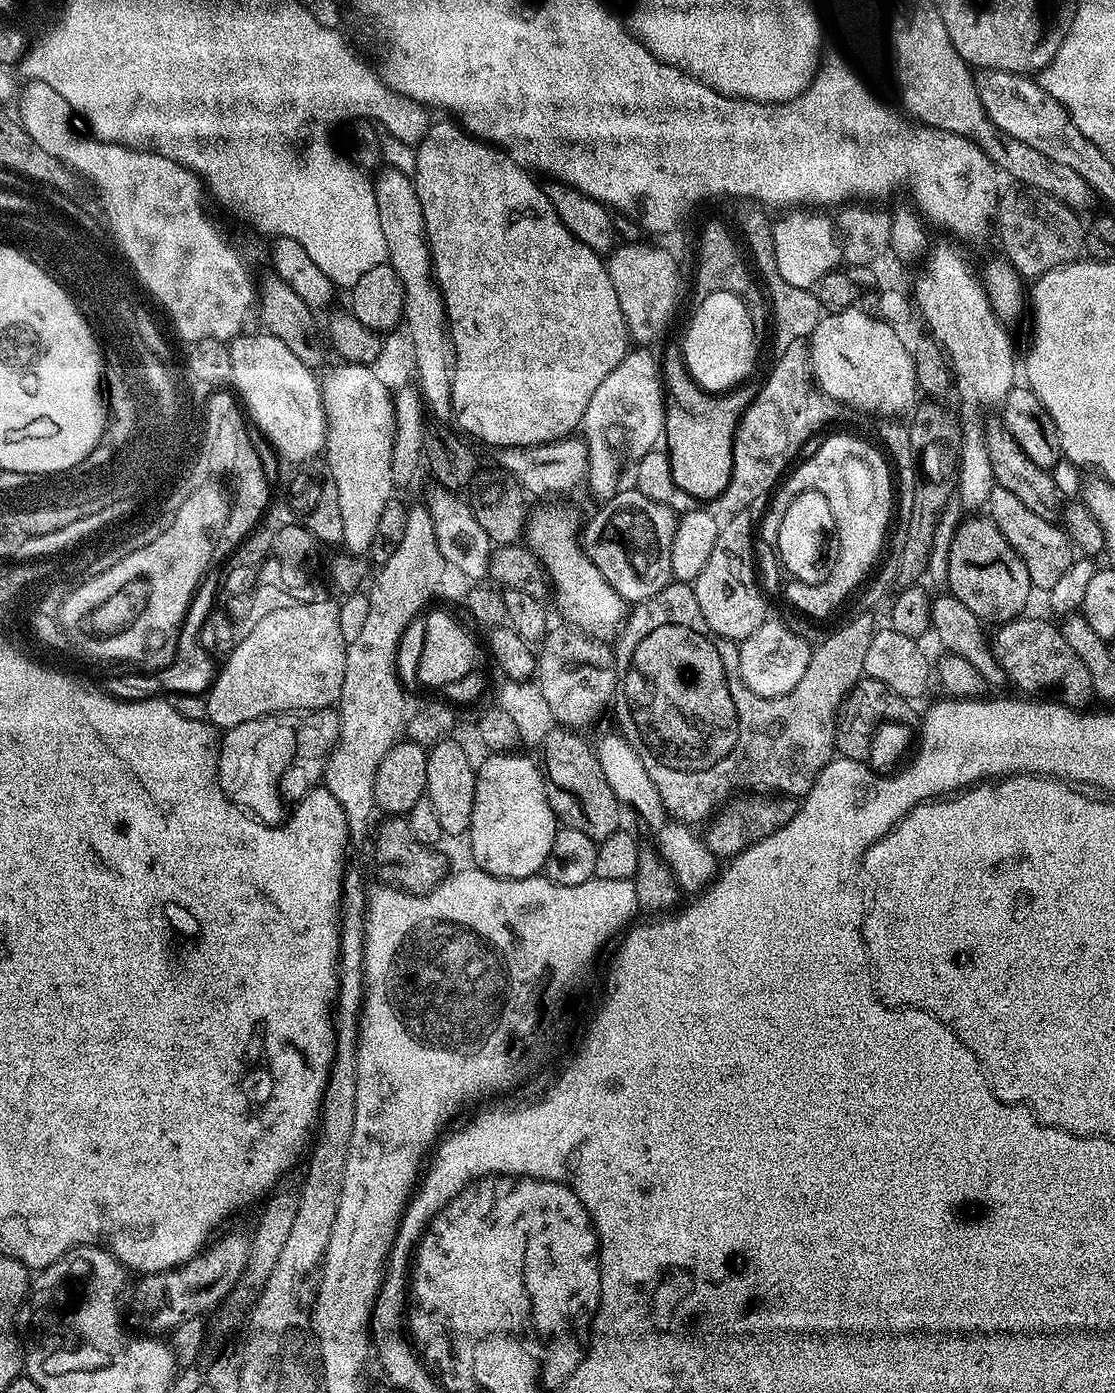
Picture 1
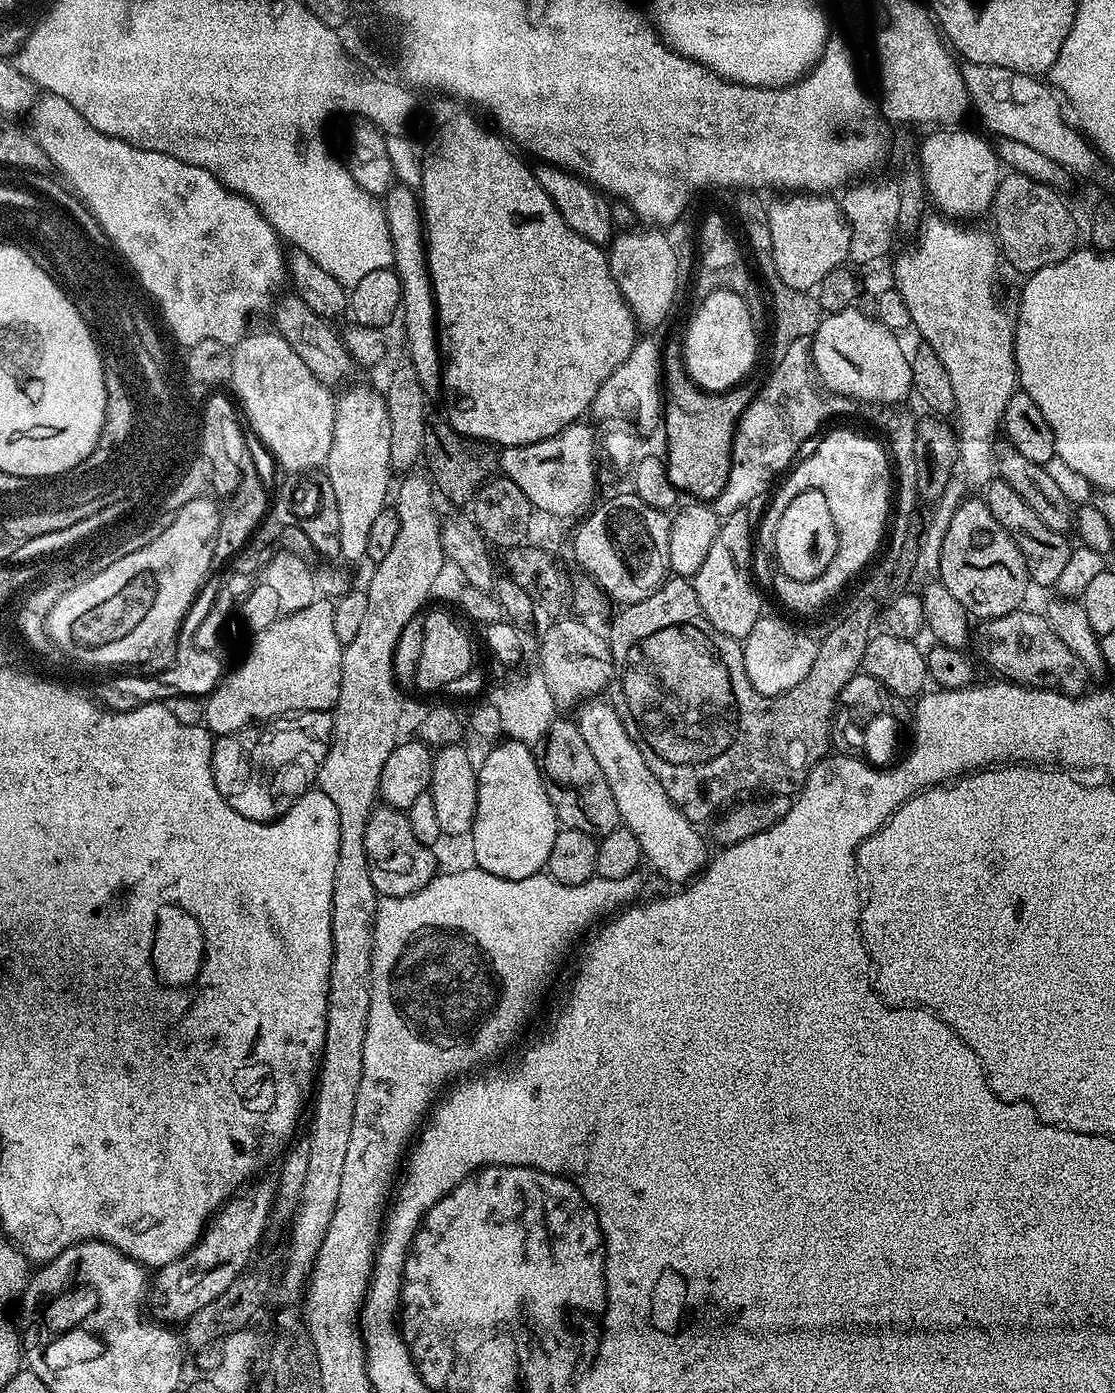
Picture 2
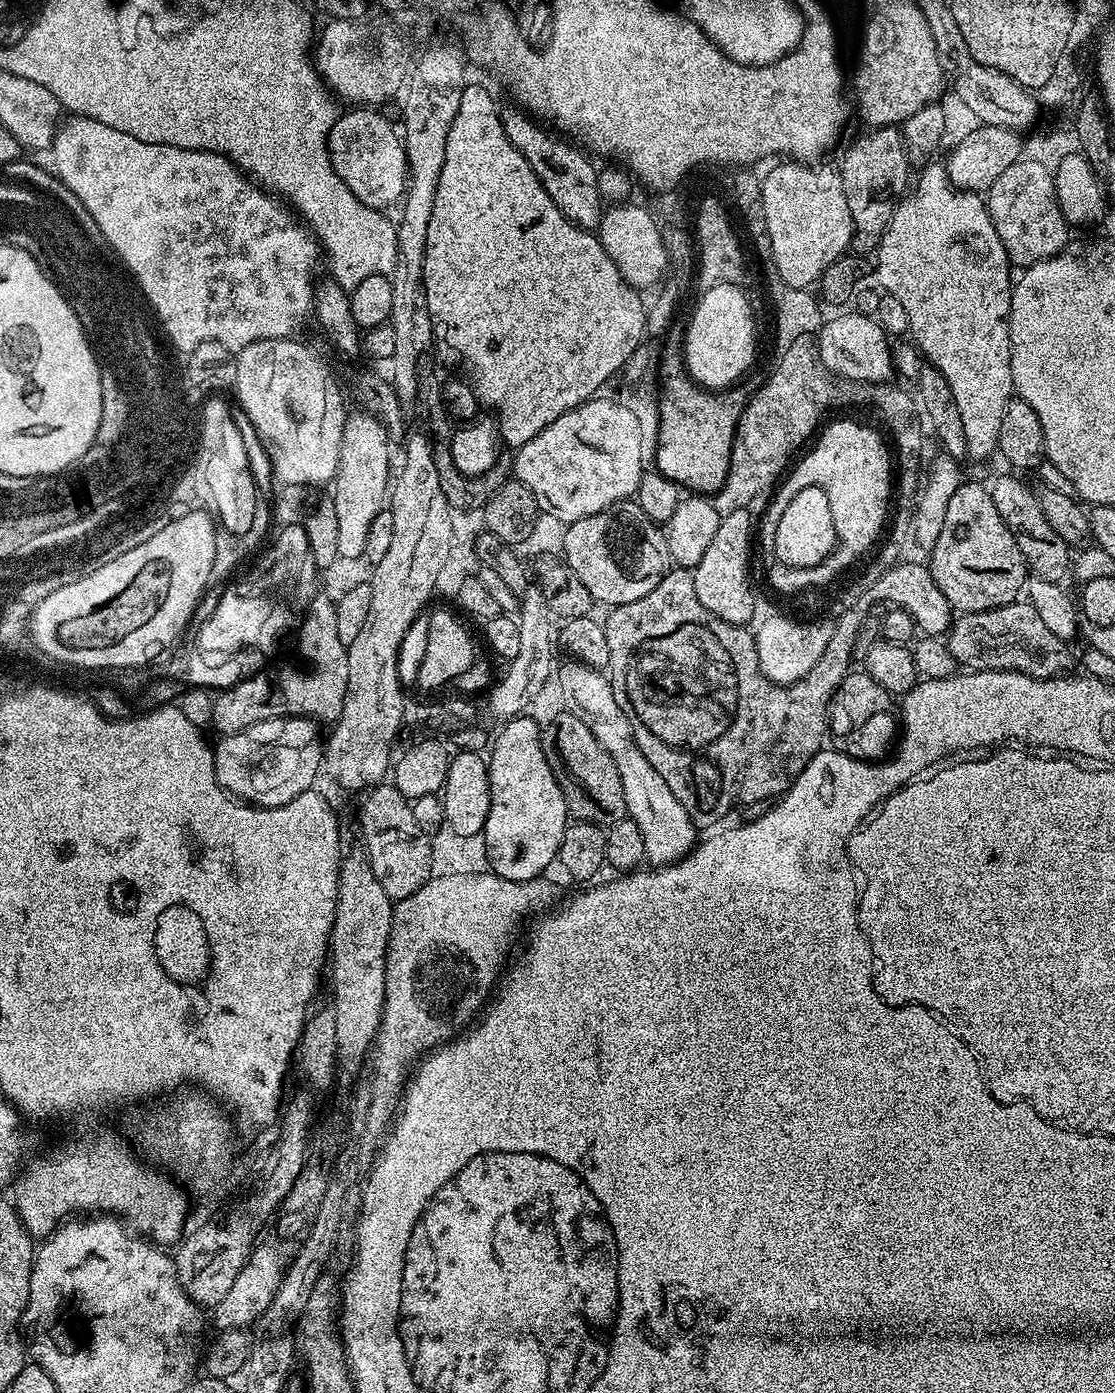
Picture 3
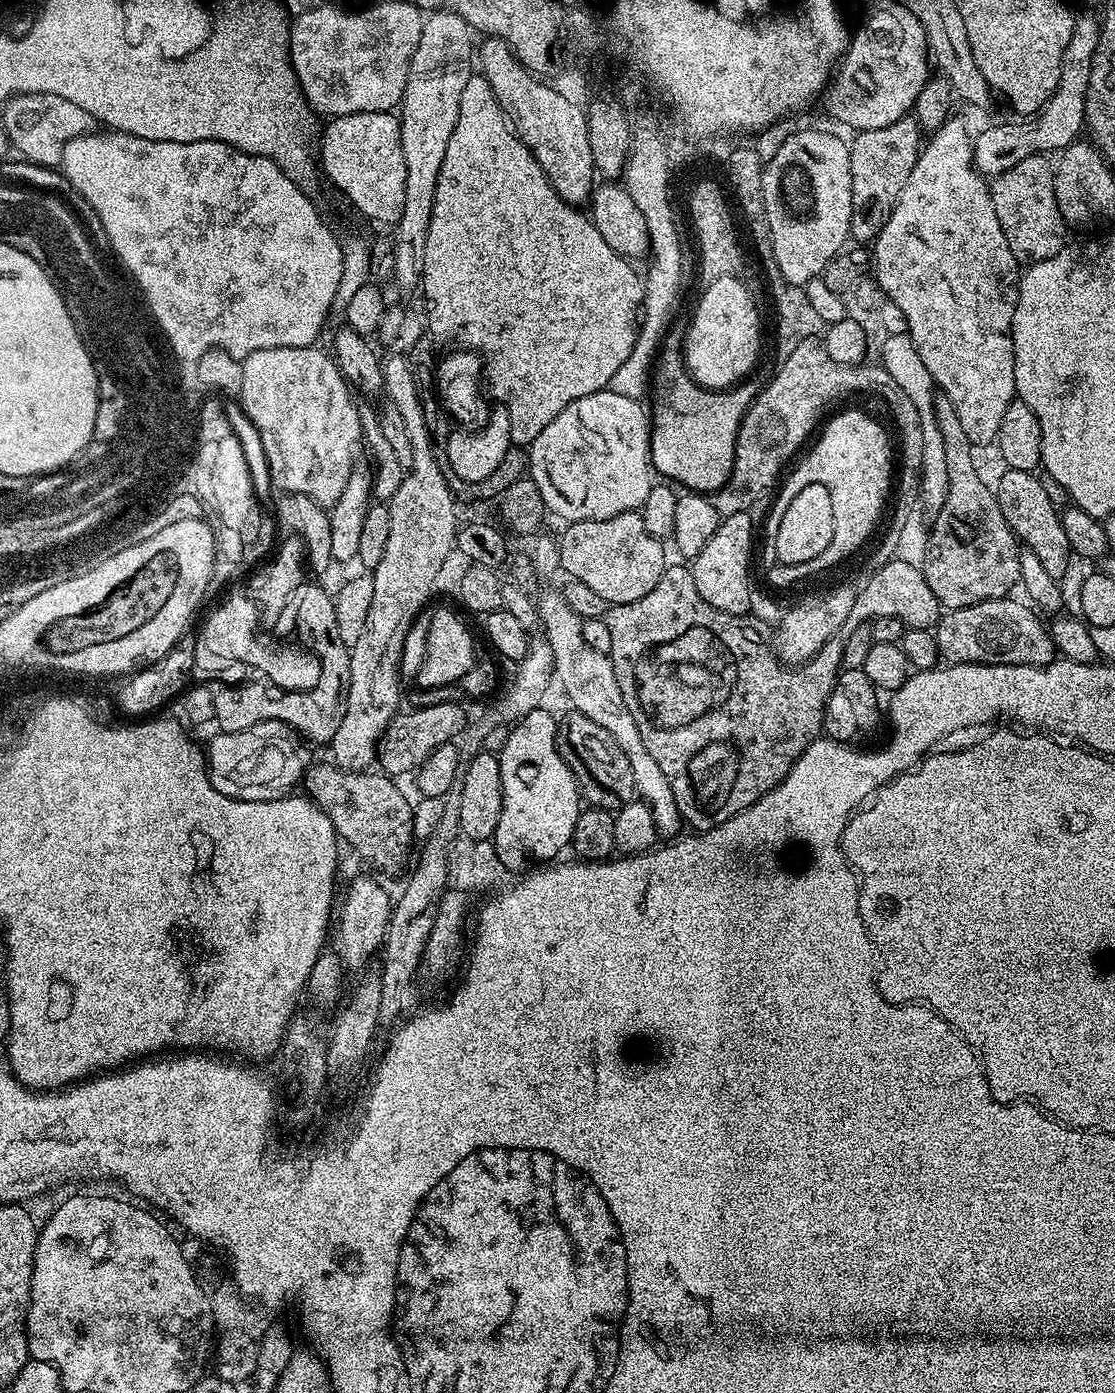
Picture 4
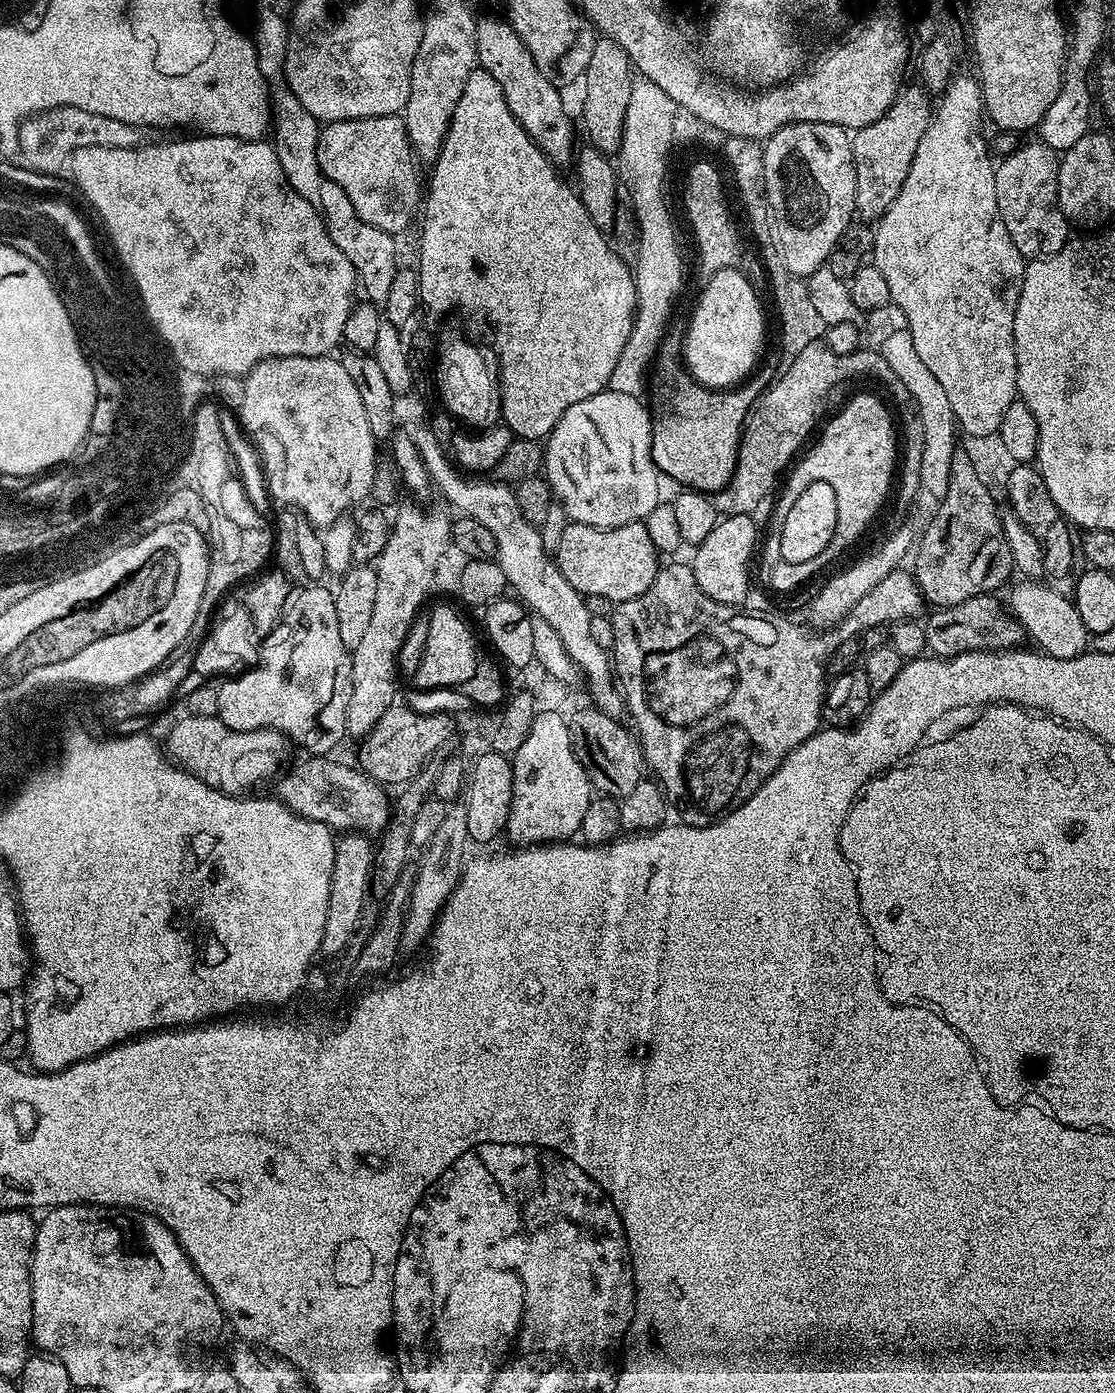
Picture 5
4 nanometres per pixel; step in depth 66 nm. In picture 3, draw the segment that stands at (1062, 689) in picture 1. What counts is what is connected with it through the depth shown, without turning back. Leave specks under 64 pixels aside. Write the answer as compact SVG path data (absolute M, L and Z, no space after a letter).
M1027 602L957 615L946 633L950 654L961 669L973 672L1021 672L1039 680L1065 675L1072 664L1069 641L1058 638Z

